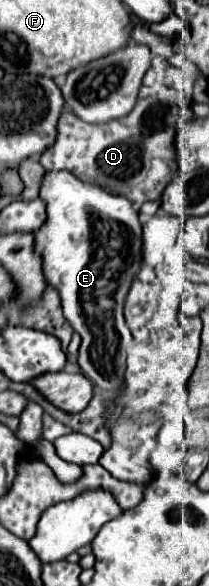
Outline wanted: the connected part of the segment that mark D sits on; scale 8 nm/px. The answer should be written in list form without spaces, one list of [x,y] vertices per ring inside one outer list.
[[[164,88],[164,92],[142,98],[130,116],[112,120],[108,124],[86,124],[72,112],[64,112],[58,122],[58,138],[54,146],[40,156],[40,164],[50,172],[74,172],[74,176],[80,180],[96,184],[110,194],[126,196],[136,206],[148,200],[158,200],[170,178],[158,182],[154,192],[144,192],[138,184],[146,178],[154,158],[164,158],[172,168],[176,168],[176,122],[180,118],[180,108],[176,106],[174,92],[176,90],[172,88]]]

